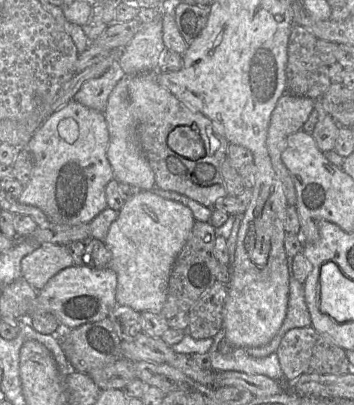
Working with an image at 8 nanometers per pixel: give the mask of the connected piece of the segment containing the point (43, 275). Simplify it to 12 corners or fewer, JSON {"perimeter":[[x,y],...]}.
{"perimeter":[[45,243],[21,260],[37,291],[75,265],[66,245]]}

